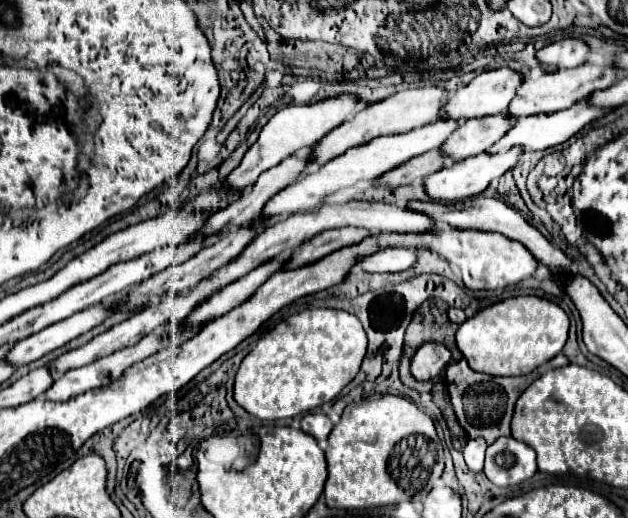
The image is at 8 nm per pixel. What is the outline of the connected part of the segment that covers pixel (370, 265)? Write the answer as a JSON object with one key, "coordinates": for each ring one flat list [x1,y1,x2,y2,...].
{"coordinates":[[381,248,381,252,373,252,369,256,359,256,355,266,365,272,401,272,413,266,417,260,415,252,409,248]]}

